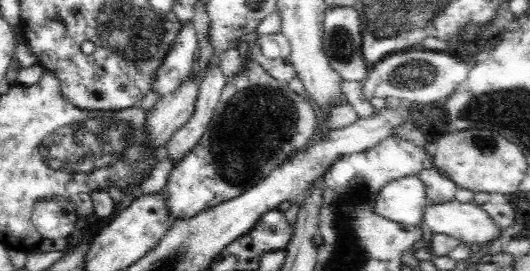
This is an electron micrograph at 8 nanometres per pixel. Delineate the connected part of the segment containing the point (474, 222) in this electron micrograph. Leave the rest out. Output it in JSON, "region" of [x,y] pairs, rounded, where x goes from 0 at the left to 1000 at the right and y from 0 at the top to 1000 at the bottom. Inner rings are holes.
{"region":[[[806,745],[796,808],[817,863],[855,871],[875,904],[902,893],[911,926],[943,871],[943,838],[909,768],[887,745]]]}

